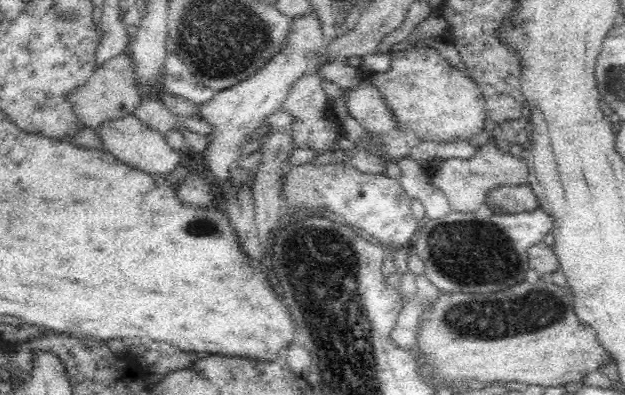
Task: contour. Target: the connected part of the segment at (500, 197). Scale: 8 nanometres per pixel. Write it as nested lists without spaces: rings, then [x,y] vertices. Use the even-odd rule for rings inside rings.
[[[528,182],[516,186],[504,185],[491,188],[486,192],[482,204],[486,205],[490,212],[500,211],[510,214],[530,212],[538,207]]]

